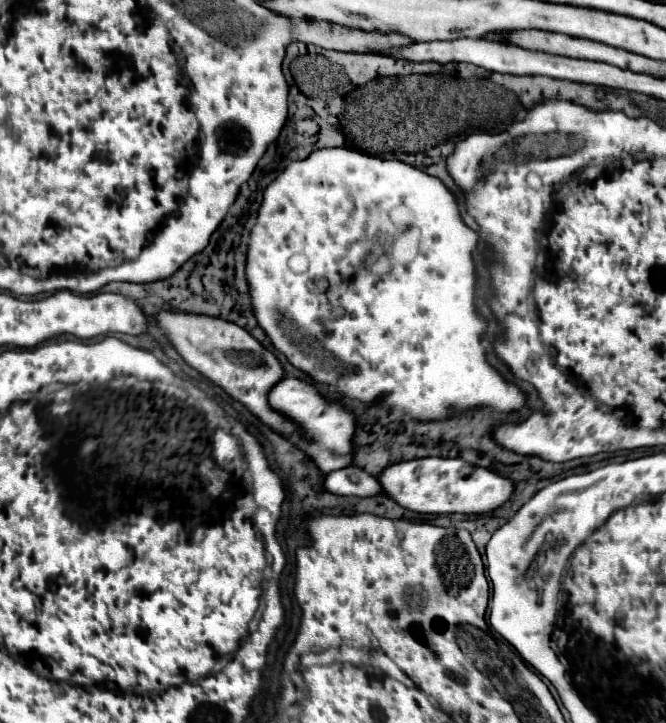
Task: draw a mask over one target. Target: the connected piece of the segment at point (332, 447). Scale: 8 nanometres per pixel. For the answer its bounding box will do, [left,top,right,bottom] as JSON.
[268,377,354,473]

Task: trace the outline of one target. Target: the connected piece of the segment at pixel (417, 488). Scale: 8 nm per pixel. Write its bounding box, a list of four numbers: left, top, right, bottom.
[376,457,514,515]

